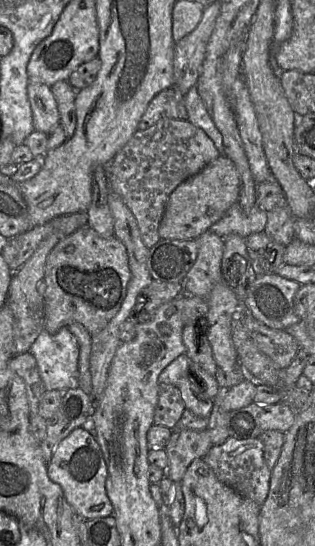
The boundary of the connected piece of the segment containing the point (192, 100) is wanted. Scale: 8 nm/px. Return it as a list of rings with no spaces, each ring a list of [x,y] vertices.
[[[192,86],[185,95],[185,106],[187,109],[187,120],[195,126],[201,128],[212,139],[216,148],[226,155],[223,145],[223,137],[210,116],[198,90]]]

